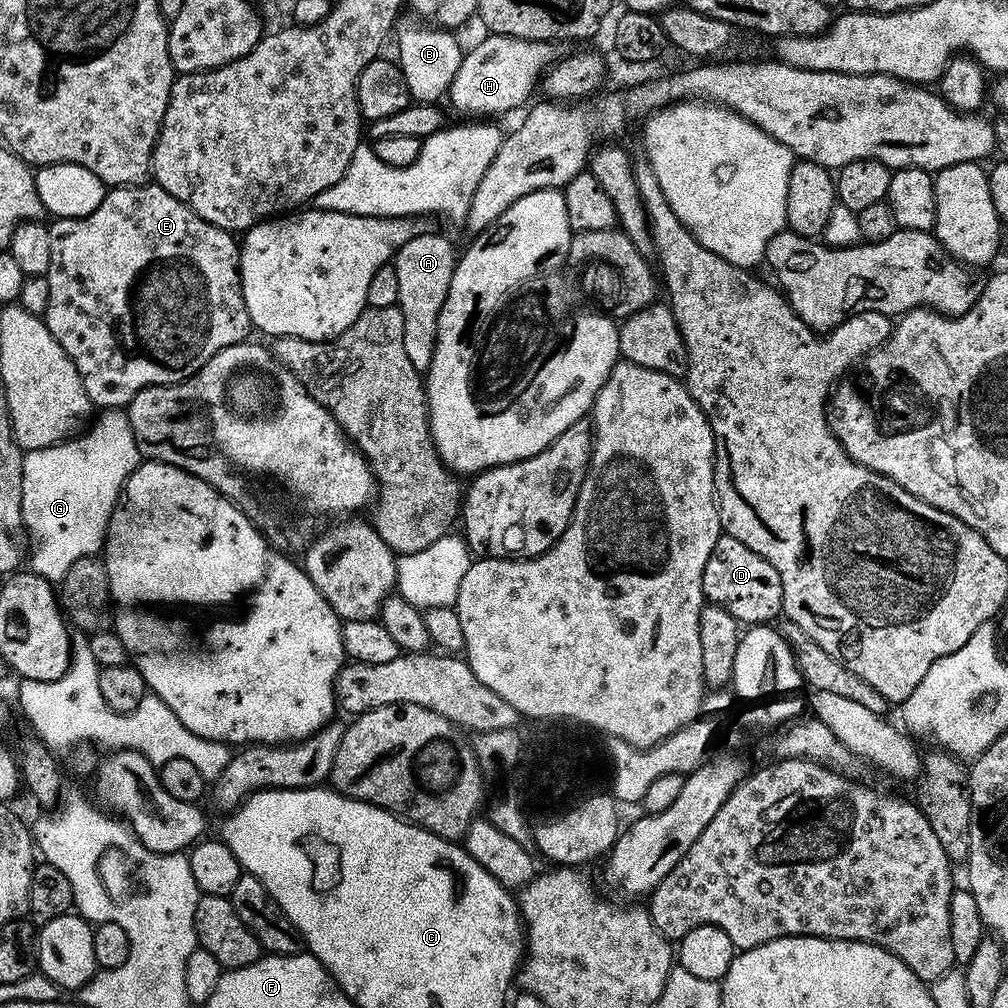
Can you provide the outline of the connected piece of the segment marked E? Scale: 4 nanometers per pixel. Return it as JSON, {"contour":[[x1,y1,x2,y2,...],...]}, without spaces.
{"contour":[[145,182,126,184,123,188,109,187,98,210,78,218,56,218,51,223,48,228,50,266,47,275,50,298,42,319,50,334,54,334,58,346,62,346,62,350,66,350,66,354,74,362,82,378,82,386,97,409,120,410,132,401,138,390,155,384,178,384,181,380,189,380,203,364,214,358,214,354,218,354,218,350,226,350,226,346,242,344,249,339,250,321,240,289,240,253,233,233,225,232,224,229,206,222,198,214,194,214,194,210,178,202,178,198,162,190,159,184]]}

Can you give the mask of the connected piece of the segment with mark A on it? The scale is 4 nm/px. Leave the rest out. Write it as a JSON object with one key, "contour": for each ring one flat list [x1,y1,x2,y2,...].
{"contour":[[424,232,396,250,392,263,397,271,398,304,402,314,402,338,406,354,419,373,425,373,433,358,438,314,449,293,450,278,456,268,456,249,440,232]]}

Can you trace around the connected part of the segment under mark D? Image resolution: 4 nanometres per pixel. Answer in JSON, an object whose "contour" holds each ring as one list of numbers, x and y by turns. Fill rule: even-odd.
{"contour":[[721,534,718,542,714,544,714,549,711,550,703,571,703,592,711,603,719,604,744,626,767,625,776,615,779,617,784,611,782,578,778,578,778,570,774,570,774,566,770,566,770,562,766,562,766,558,755,554,748,546,733,536]]}

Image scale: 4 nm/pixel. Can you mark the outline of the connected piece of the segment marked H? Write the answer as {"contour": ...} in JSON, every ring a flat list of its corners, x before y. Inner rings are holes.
{"contour":[[489,33,485,37,476,46,465,51,460,68,446,95,447,101,450,100,453,108,462,114,500,114,520,107,531,96,533,90,536,90,546,70,562,54,559,50,561,47,555,41,520,39,496,33]]}

